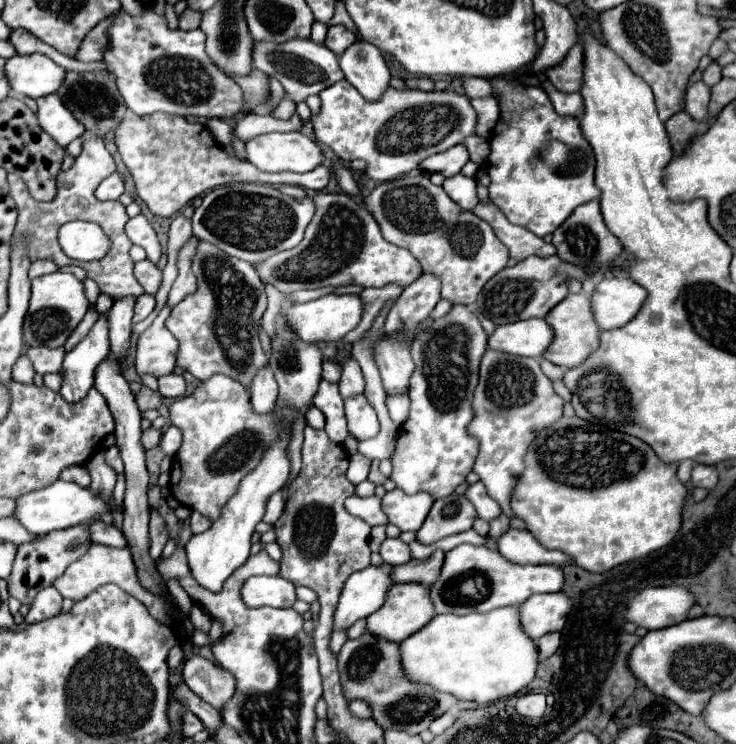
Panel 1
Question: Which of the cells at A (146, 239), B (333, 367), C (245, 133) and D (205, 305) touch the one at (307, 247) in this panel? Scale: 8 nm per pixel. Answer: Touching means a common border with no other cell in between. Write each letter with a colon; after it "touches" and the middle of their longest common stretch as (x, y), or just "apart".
A: apart
B: apart
C: apart
D: touches (258, 274)

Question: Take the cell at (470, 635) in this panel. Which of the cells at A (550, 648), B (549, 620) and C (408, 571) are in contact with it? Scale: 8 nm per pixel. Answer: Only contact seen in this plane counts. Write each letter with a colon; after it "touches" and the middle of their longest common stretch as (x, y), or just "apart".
A: touches (538, 649)
B: touches (523, 627)
C: apart

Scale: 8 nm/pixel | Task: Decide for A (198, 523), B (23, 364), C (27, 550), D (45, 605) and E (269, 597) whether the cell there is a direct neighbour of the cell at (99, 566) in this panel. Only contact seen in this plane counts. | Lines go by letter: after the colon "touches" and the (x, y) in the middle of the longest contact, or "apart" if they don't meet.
A: apart
B: apart
C: touches (70, 564)
D: touches (58, 591)
E: apart

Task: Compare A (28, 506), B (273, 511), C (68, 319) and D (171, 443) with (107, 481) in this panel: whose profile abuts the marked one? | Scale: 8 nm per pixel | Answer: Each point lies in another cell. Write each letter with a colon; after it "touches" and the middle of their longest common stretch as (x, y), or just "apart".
A: touches (99, 497)
B: apart
C: apart
D: apart

